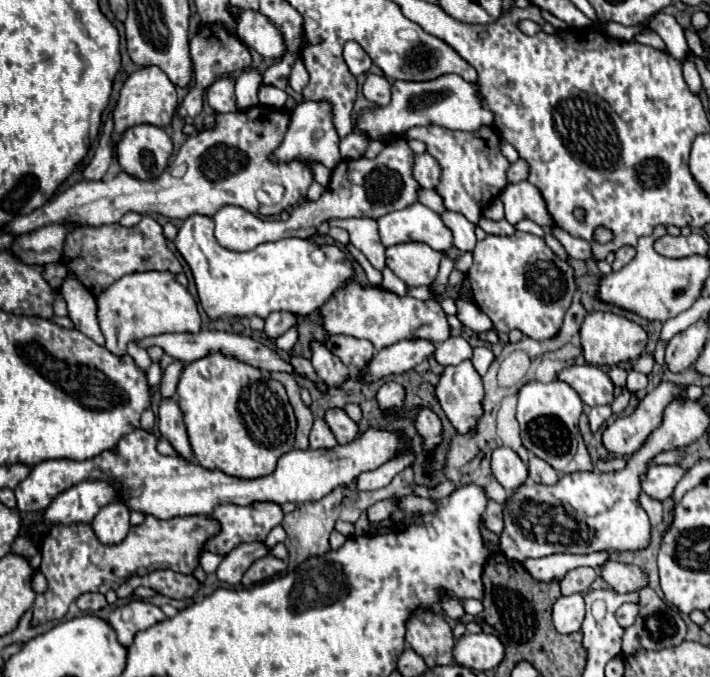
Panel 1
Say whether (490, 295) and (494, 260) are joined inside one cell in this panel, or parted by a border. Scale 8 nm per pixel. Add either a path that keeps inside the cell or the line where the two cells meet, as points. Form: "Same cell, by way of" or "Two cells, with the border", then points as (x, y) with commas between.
Same cell, by way of (495, 278)

